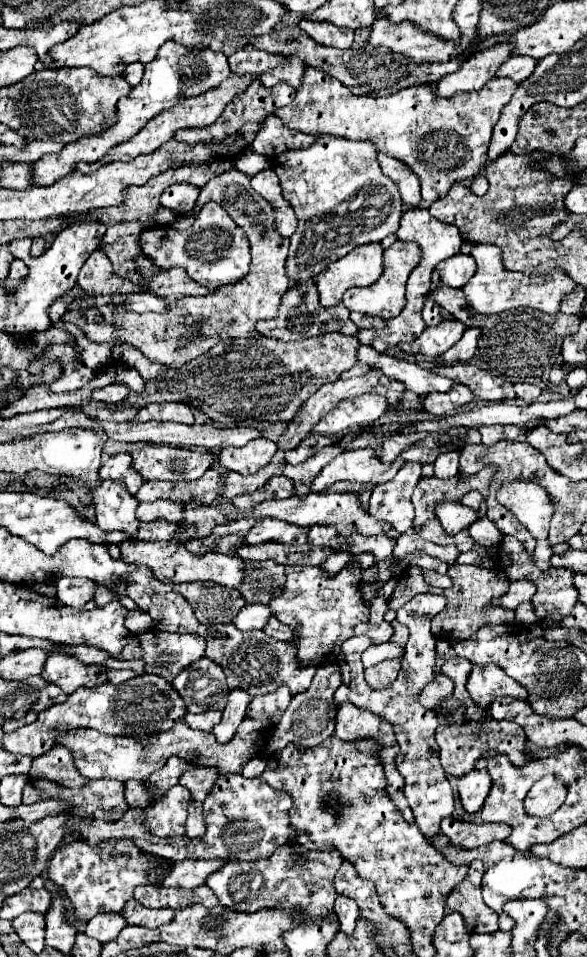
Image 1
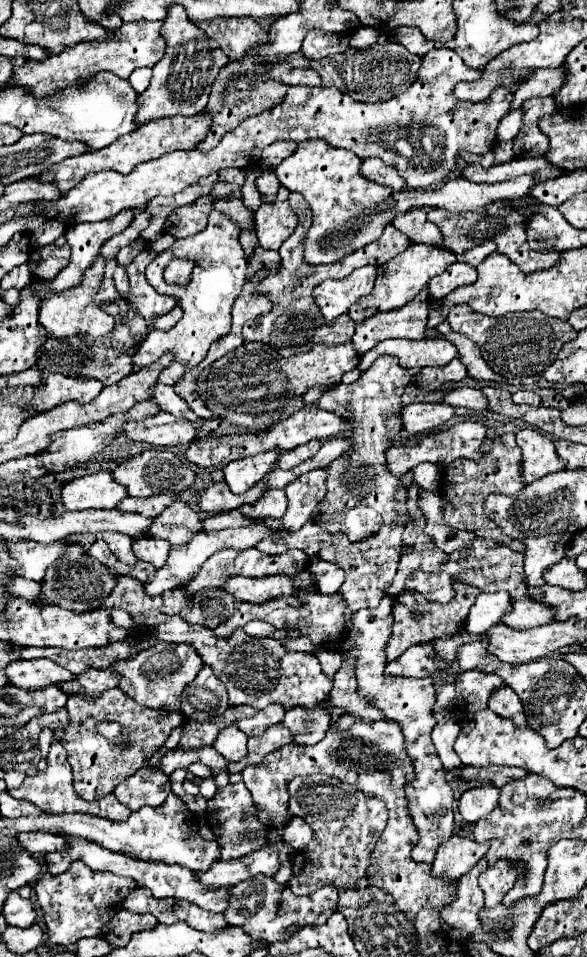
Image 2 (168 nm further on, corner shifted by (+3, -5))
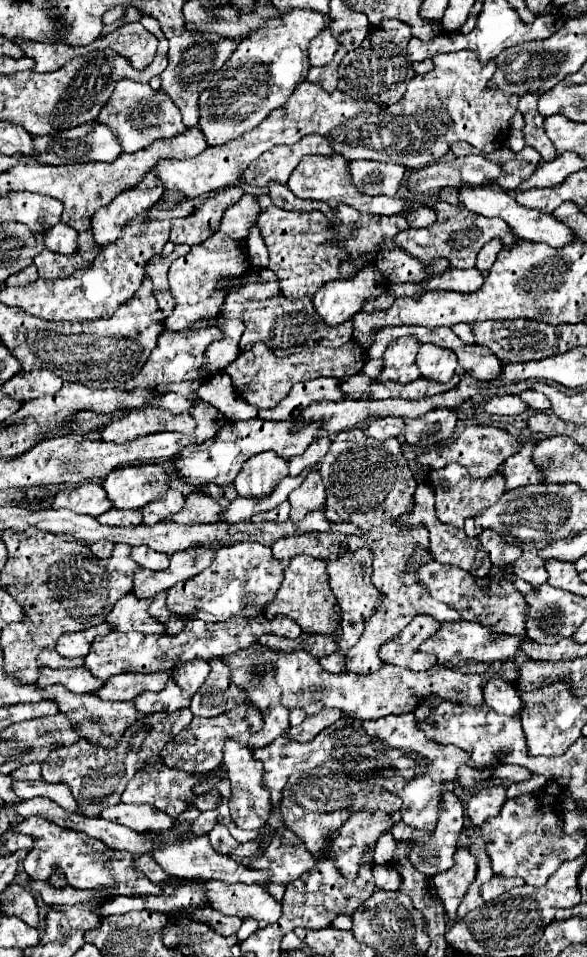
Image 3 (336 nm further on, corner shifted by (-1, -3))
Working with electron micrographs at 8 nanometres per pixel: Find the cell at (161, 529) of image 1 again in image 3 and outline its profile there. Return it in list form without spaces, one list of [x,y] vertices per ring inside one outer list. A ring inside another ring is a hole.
[[[137,546],[137,548],[131,550],[131,554],[133,554],[133,560],[141,568],[147,568],[147,570],[165,570],[169,566],[169,556],[167,554],[155,552],[147,546]]]

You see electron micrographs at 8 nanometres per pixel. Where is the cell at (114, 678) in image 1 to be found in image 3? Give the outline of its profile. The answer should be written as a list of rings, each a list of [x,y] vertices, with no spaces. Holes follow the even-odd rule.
[[[193,660],[185,666],[177,666],[173,670],[173,678],[165,684],[159,692],[147,692],[139,694],[133,702],[139,712],[175,712],[181,708],[187,708],[193,694],[199,690],[199,686],[209,676],[211,668],[205,660]]]

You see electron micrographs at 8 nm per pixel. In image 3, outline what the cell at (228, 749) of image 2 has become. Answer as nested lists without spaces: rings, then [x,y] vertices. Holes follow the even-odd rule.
[[[227,740],[223,748],[223,766],[227,768],[227,778],[231,780],[231,798],[229,798],[229,810],[233,822],[243,830],[257,830],[261,824],[269,820],[271,814],[271,802],[269,802],[269,790],[261,784],[263,766],[253,758],[253,752],[239,744],[237,740]]]

